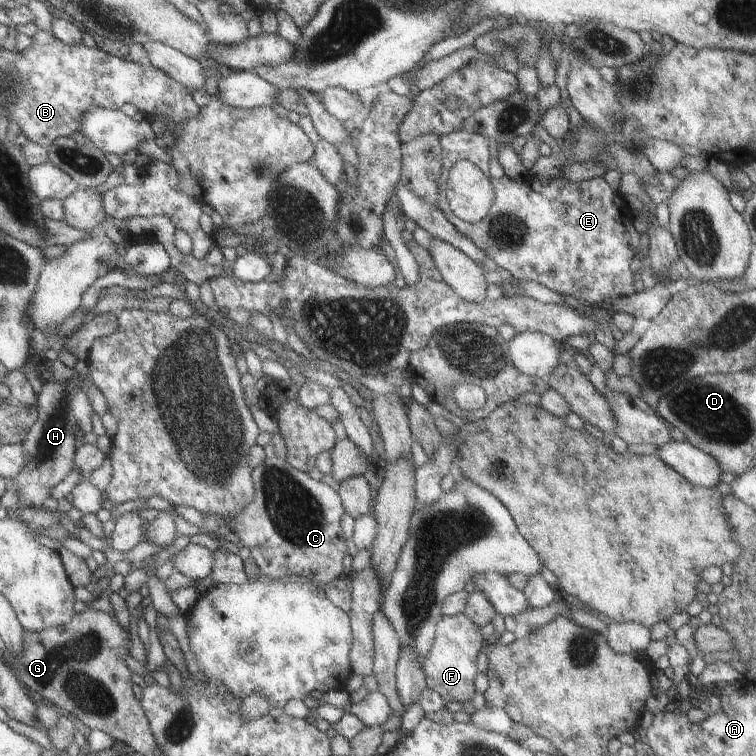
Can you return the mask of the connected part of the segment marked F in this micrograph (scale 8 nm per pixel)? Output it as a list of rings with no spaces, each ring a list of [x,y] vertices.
[[[463,613],[443,616],[435,625],[433,646],[425,656],[422,673],[426,687],[439,694],[444,702],[470,700],[473,696],[473,679],[478,674],[475,668],[475,656],[481,651],[481,628],[475,626]]]

